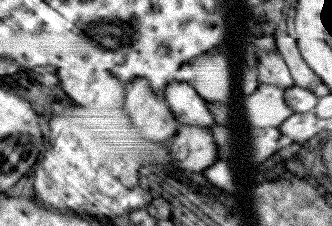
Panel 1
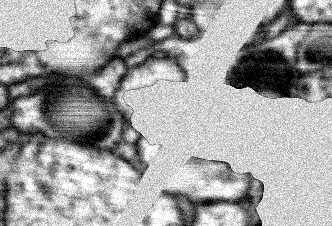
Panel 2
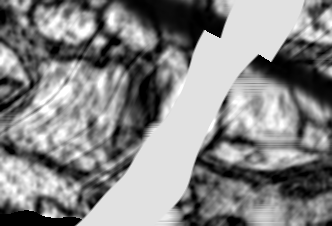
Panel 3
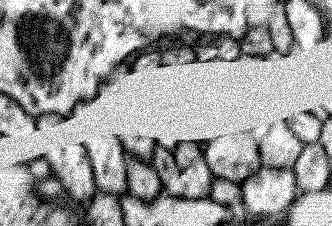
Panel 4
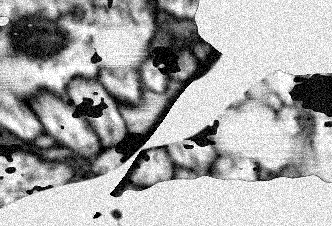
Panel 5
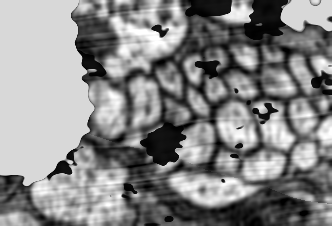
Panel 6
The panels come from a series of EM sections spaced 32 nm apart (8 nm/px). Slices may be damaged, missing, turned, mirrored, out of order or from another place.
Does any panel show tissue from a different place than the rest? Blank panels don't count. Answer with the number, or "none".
2

